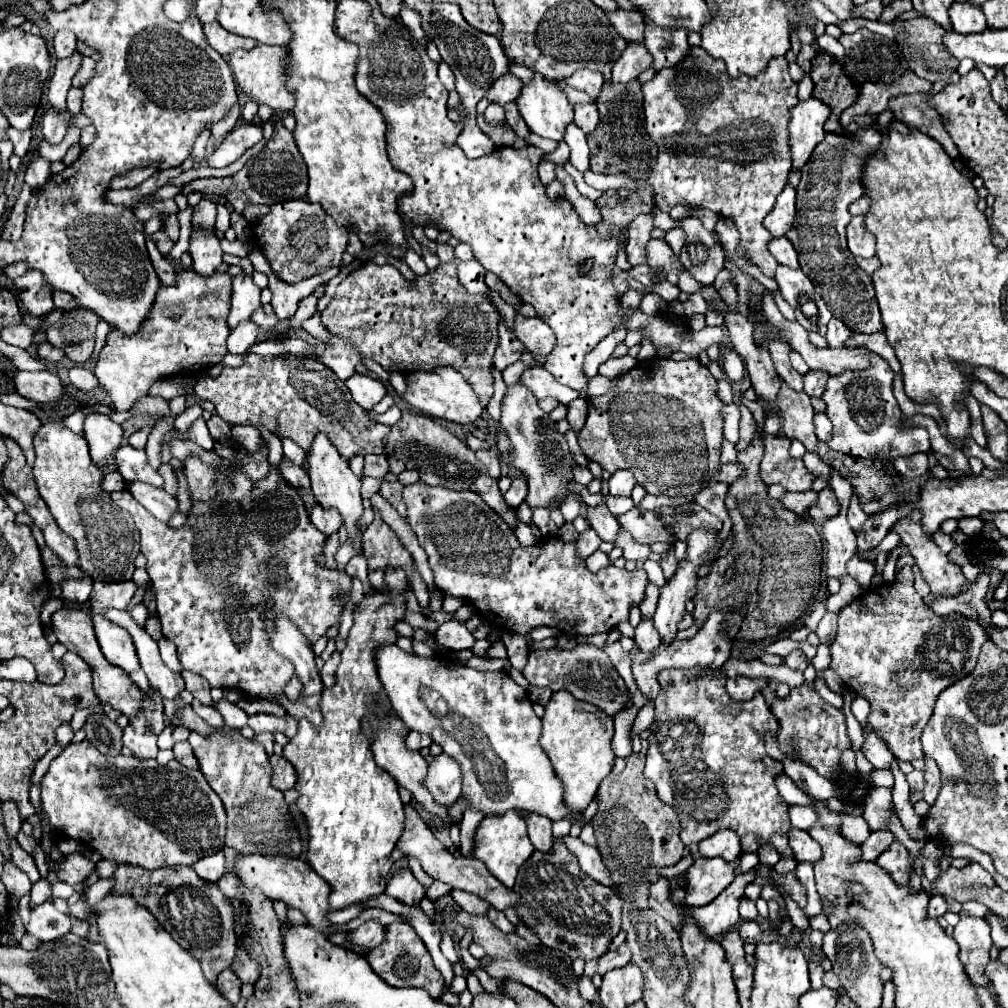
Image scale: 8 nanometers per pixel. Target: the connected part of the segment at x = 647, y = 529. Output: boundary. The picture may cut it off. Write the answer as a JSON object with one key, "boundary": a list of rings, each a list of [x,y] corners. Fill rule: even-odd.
{"boundary":[[[689,502],[689,504],[683,504],[683,506],[677,506],[677,508],[671,508],[671,506],[663,506],[659,508],[655,514],[651,510],[639,510],[639,508],[633,508],[629,510],[627,514],[621,514],[617,516],[621,528],[625,528],[637,542],[641,544],[653,544],[653,540],[657,542],[665,542],[665,544],[673,544],[677,540],[687,540],[689,538],[689,532],[693,532],[693,528],[717,528],[717,532],[721,530],[723,522],[713,516],[711,512],[707,512],[703,506],[699,506],[697,502]]]}

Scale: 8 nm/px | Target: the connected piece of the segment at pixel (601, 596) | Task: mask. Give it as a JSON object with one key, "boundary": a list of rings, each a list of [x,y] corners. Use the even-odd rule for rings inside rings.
{"boundary":[[[423,482],[407,486],[403,490],[403,500],[407,504],[407,522],[419,538],[421,548],[429,556],[429,566],[435,574],[435,584],[443,594],[465,598],[473,604],[473,608],[497,622],[505,622],[507,630],[517,634],[527,634],[533,628],[549,626],[557,628],[569,636],[589,636],[601,634],[615,628],[619,622],[629,620],[629,610],[639,606],[645,600],[645,588],[649,584],[647,572],[641,568],[635,570],[619,570],[613,564],[599,570],[589,572],[585,560],[575,552],[575,542],[563,542],[559,536],[541,538],[539,544],[521,546],[513,528],[493,512],[479,494],[465,490],[455,492],[449,488],[433,488]],[[489,574],[507,574],[507,578],[493,578]]]}

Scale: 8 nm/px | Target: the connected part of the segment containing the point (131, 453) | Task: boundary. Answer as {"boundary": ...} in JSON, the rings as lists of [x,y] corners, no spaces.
{"boundary":[[[123,444],[115,454],[115,464],[117,464],[117,470],[123,476],[123,480],[129,480],[129,482],[139,480],[139,482],[147,482],[157,488],[163,486],[163,478],[147,462],[145,450],[137,450],[129,444]]]}

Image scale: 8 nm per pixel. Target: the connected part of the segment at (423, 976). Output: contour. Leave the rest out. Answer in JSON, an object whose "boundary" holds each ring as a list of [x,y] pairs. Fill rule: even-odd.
{"boundary":[[[391,924],[391,926],[387,926],[385,940],[367,954],[367,962],[391,986],[425,988],[431,994],[431,998],[435,998],[435,1000],[445,990],[445,980],[443,980],[441,972],[433,966],[433,960],[431,960],[427,948],[425,948],[423,940],[417,936],[417,932],[413,932],[411,924]]]}

